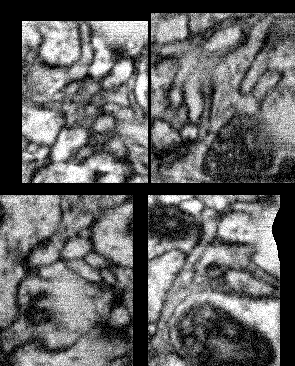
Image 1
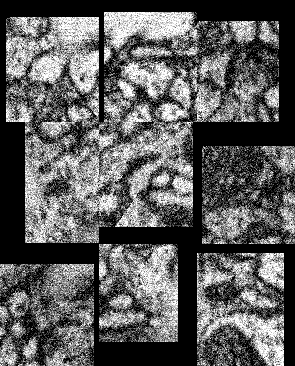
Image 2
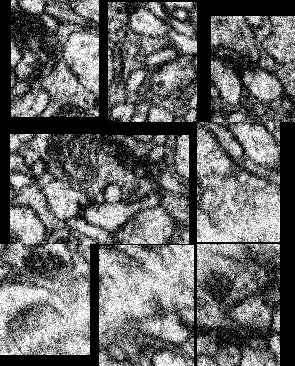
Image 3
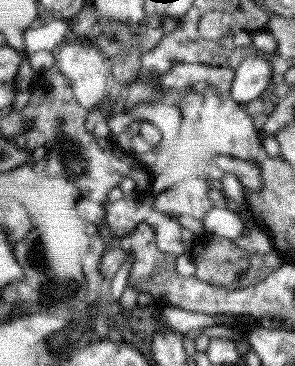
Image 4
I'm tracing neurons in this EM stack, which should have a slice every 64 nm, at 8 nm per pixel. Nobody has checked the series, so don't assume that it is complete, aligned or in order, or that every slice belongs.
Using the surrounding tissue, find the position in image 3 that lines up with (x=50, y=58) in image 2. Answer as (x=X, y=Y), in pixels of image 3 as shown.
(x=264, y=77)

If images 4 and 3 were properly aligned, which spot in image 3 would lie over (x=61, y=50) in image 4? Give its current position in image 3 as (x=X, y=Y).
(x=72, y=35)

